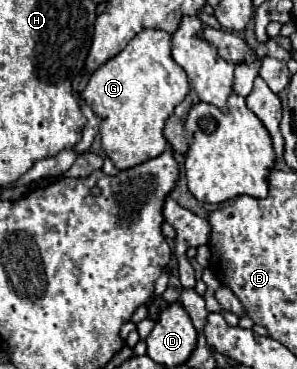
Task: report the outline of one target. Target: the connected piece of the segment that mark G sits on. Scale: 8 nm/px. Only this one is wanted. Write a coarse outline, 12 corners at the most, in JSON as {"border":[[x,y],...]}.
{"border":[[143,29],[83,89],[117,169],[167,149],[189,93],[171,35]]}

